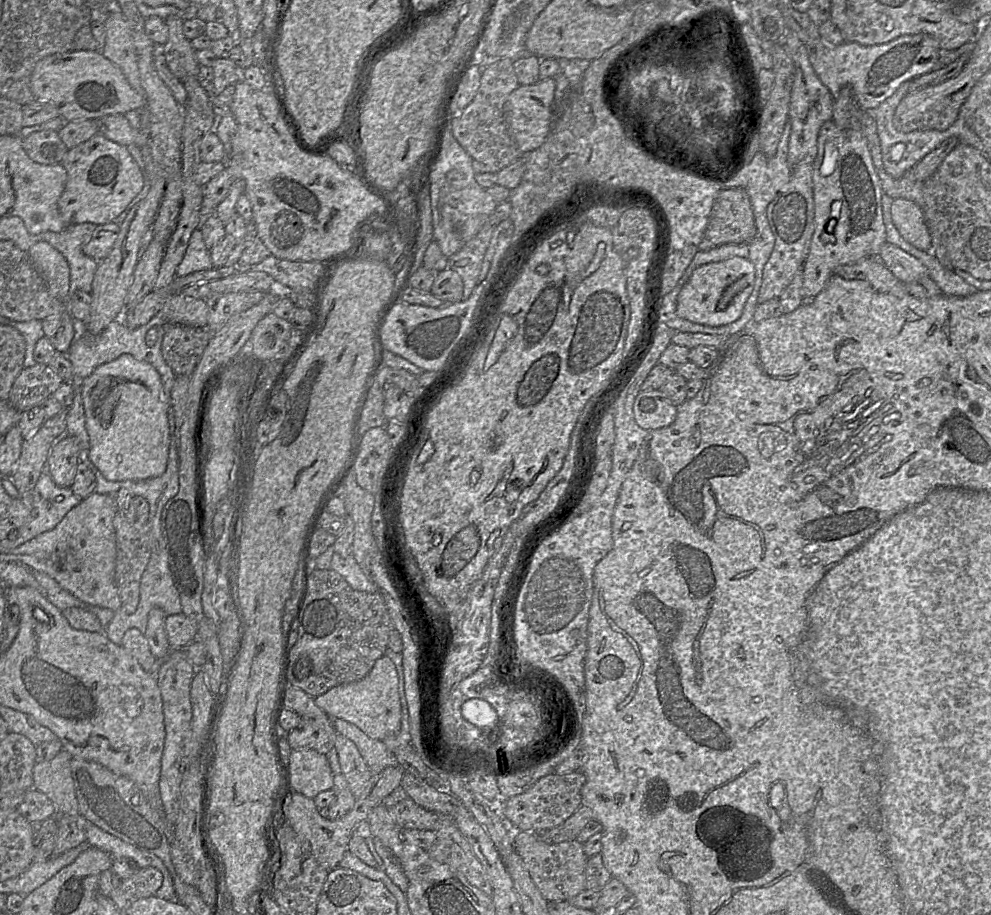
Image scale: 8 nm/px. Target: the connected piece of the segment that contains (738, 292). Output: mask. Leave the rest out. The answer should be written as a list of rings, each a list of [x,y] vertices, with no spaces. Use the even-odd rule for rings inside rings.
[[[733,257],[699,267],[678,296],[677,315],[693,323],[717,327],[742,315],[755,285],[755,266],[748,258]]]

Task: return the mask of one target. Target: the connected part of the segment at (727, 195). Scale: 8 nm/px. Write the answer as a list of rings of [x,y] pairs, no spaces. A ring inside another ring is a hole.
[[[730,188],[717,194],[699,250],[724,244],[751,242],[756,236],[754,214],[747,192]]]

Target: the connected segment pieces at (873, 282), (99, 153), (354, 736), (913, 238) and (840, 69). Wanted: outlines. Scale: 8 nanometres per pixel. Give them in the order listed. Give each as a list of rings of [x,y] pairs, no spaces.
[[[864,257],[858,261],[839,266],[835,275],[845,279],[867,281],[878,292],[904,297],[908,294],[905,283],[895,279],[879,258]]]
[[[98,133],[68,149],[61,164],[66,170],[67,180],[58,200],[58,209],[65,225],[90,222],[98,226],[111,223],[143,188],[141,171],[127,146]]]
[[[330,717],[330,721],[338,734],[351,740],[357,746],[373,773],[380,773],[386,767],[394,765],[394,758],[383,741],[370,738],[356,725],[345,720]]]
[[[904,198],[893,199],[891,216],[904,240],[920,251],[930,252],[931,235],[919,205]]]
[[[906,34],[887,43],[869,46],[846,41],[834,45],[819,37],[805,45],[816,75],[833,97],[837,97],[840,90],[848,86],[857,105],[863,110],[877,108],[905,81],[944,67],[939,62],[939,43],[928,34]]]

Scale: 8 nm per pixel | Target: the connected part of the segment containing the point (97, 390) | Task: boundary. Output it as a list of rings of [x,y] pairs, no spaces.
[[[55,352],[47,365],[66,383],[73,384],[80,391],[85,427],[89,436],[88,458],[106,480],[139,481],[159,477],[166,471],[170,447],[167,403],[161,377],[151,364],[136,360],[131,355],[121,355],[116,360],[98,367],[82,380],[75,378],[72,363],[66,353]]]

